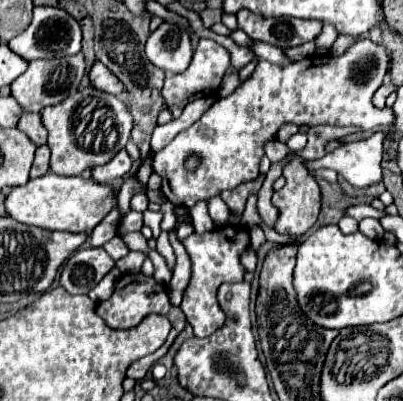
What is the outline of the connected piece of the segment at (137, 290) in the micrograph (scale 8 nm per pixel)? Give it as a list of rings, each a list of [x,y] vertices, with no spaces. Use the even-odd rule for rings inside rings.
[[[124,273],[124,275],[120,275],[120,279],[118,279],[118,283],[116,283],[116,289],[114,289],[114,295],[112,295],[108,301],[98,303],[98,315],[100,315],[110,327],[118,327],[118,329],[131,329],[134,325],[138,325],[146,315],[150,315],[150,313],[158,313],[158,315],[168,317],[168,321],[172,323],[172,331],[170,331],[166,342],[158,351],[154,351],[152,355],[146,355],[146,357],[138,359],[138,361],[128,369],[126,375],[132,377],[132,379],[136,379],[136,381],[144,379],[144,375],[148,373],[148,369],[152,369],[152,365],[154,365],[160,357],[164,357],[164,355],[168,353],[168,349],[170,349],[170,345],[174,343],[174,339],[184,331],[184,327],[186,327],[186,317],[182,315],[182,309],[180,309],[180,307],[174,307],[174,305],[170,303],[168,293],[166,293],[166,289],[164,289],[160,283],[156,283],[152,277],[146,277],[146,275],[142,275],[142,273]]]

